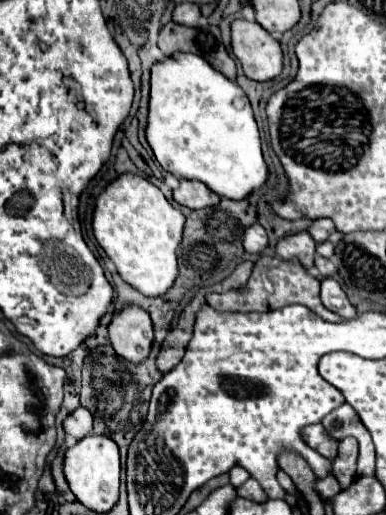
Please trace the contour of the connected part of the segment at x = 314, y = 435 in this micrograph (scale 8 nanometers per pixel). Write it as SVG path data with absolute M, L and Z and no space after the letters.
M307 425L301 429L301 437L303 441L315 449L317 453L321 453L327 459L333 459L337 455L337 443L323 431L323 427L319 425Z

